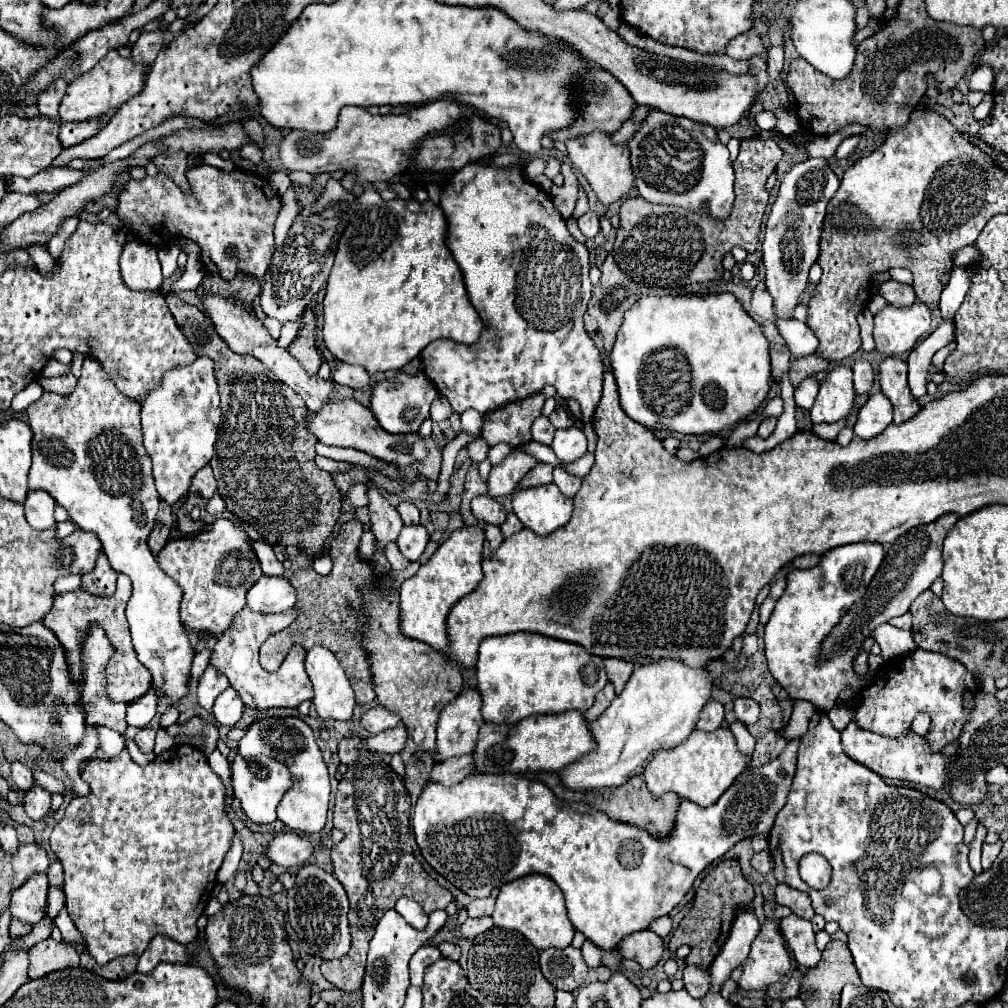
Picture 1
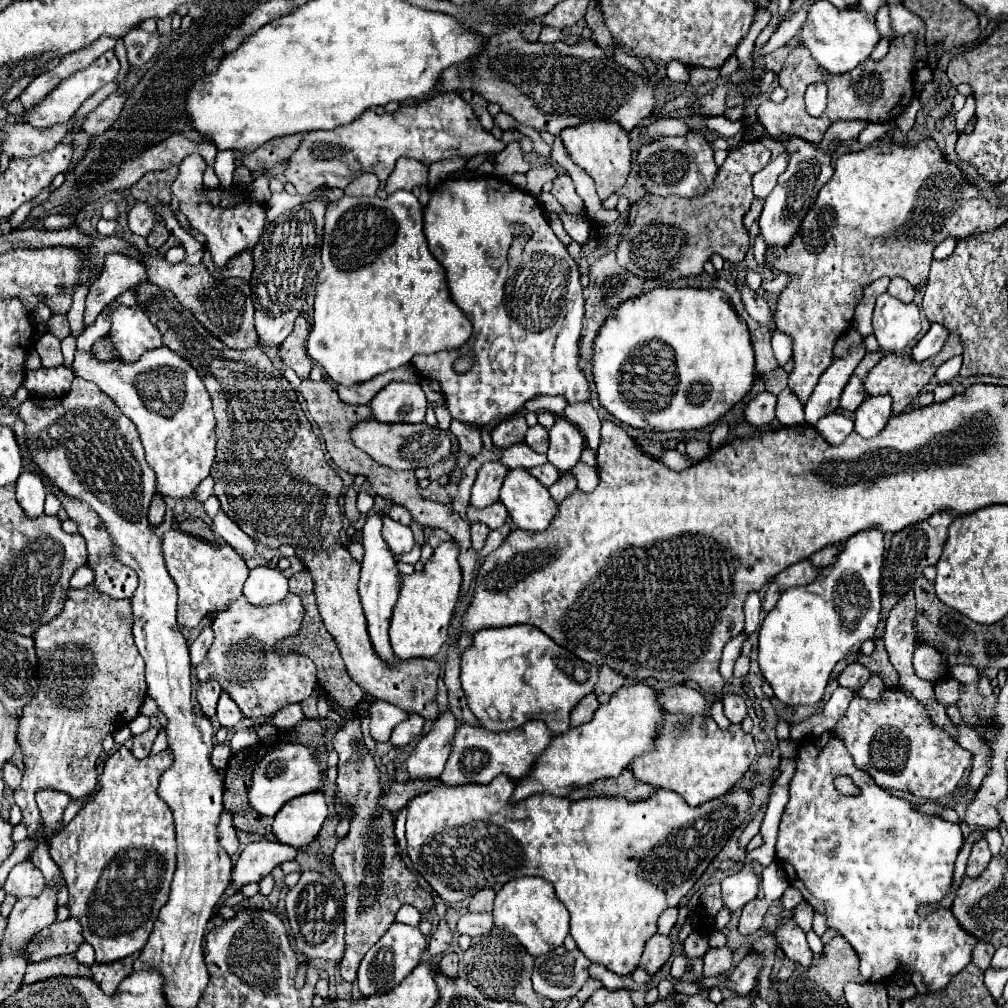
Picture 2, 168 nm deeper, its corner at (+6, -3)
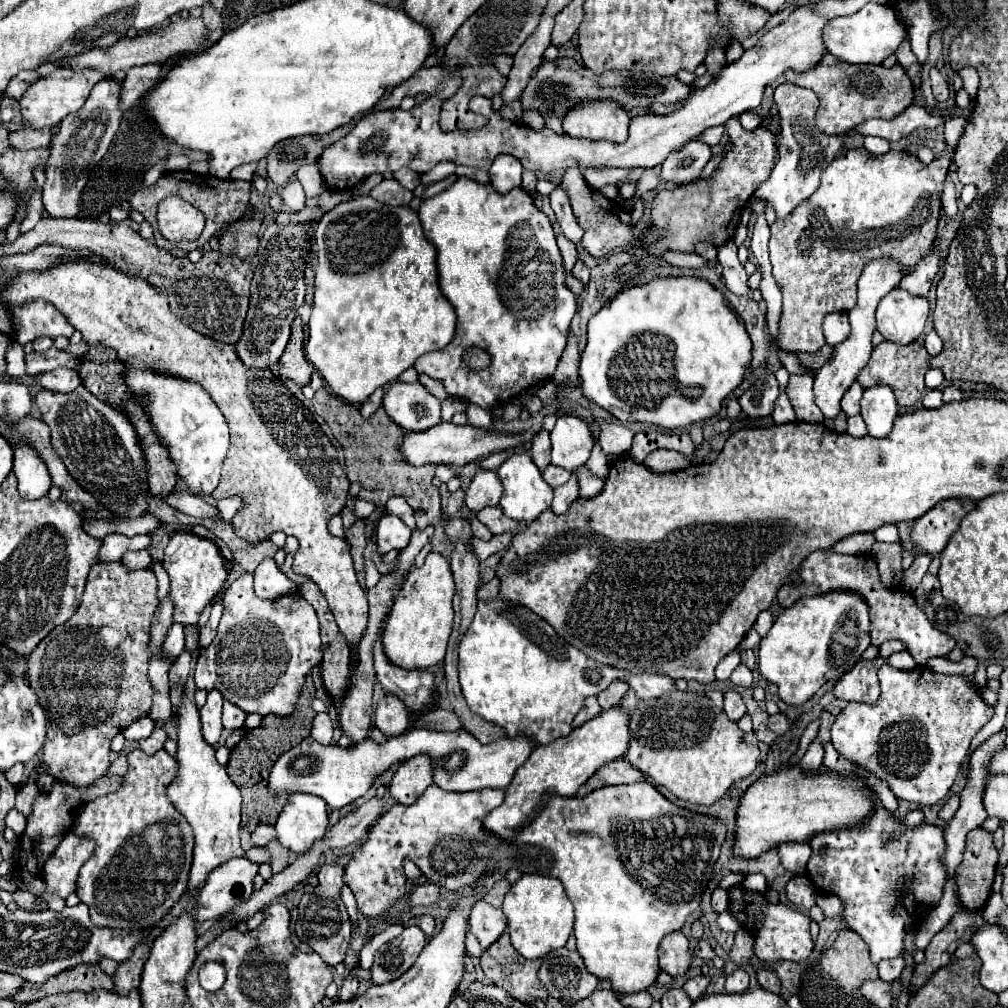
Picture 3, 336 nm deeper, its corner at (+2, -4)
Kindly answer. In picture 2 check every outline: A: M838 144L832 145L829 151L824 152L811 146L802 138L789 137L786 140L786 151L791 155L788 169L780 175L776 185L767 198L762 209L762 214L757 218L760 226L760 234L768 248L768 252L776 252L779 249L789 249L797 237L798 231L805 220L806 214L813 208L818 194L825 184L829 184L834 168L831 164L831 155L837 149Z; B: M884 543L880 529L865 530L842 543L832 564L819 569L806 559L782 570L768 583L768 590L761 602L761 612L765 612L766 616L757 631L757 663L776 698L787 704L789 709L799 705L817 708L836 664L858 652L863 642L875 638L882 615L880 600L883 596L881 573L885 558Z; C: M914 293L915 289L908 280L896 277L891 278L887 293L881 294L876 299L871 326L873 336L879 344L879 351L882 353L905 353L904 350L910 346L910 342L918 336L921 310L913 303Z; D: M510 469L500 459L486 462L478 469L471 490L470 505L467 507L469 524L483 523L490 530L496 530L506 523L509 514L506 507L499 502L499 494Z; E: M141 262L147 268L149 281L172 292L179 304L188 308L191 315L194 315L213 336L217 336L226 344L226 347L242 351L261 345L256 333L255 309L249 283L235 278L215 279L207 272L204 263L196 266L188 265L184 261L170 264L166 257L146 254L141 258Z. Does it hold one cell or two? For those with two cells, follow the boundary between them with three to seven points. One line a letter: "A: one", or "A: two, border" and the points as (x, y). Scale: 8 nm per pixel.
A: one
B: two, border (820, 569), (815, 578), (808, 583), (786, 589), (777, 599), (775, 606), (766, 614)
C: two, border (887, 293), (905, 302), (912, 303)
D: two, border (498, 502), (495, 501), (485, 507), (477, 507), (472, 503), (470, 504)
E: one

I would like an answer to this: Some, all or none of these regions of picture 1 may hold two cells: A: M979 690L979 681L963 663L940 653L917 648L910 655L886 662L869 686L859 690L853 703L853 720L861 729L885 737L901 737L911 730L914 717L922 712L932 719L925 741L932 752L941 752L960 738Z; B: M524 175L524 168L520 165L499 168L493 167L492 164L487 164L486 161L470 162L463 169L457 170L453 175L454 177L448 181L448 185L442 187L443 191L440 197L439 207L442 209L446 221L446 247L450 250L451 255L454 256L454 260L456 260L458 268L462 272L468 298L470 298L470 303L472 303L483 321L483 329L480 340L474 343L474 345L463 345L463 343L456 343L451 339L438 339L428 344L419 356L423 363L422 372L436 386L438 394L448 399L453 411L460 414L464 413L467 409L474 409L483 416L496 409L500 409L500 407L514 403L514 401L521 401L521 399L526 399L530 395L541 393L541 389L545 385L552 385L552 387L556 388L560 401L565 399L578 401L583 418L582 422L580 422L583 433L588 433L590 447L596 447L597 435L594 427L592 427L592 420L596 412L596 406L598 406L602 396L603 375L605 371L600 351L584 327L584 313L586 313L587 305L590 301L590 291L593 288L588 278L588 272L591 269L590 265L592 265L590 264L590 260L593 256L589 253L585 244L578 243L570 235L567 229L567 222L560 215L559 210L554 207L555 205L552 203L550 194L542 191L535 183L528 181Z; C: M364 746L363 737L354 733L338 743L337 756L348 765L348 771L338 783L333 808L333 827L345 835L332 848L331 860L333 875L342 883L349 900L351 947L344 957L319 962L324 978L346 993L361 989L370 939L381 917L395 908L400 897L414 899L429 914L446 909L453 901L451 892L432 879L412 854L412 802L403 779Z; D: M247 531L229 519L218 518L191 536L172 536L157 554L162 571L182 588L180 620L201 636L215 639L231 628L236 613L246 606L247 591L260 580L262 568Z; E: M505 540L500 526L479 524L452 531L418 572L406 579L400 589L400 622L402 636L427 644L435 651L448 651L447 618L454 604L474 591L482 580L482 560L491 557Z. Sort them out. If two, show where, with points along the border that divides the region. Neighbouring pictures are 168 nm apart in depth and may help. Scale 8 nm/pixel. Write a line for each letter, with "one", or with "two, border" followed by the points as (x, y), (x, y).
A: one
B: one
C: one
D: one
E: two, border (484, 525), (482, 527), (484, 540), (481, 548), (483, 557)

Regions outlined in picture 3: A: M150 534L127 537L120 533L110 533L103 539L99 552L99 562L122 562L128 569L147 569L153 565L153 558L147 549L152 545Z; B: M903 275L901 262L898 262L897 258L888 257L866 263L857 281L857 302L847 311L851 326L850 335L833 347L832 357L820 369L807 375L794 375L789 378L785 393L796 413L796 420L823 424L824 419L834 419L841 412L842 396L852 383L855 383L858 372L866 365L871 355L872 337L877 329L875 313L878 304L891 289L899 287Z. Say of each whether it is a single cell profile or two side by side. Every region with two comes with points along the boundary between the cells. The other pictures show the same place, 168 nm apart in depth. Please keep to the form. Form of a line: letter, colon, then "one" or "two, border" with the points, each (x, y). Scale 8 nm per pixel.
A: two, border (146, 550), (128, 550), (120, 558), (121, 561)
B: two, border (813, 372), (812, 392), (814, 402), (825, 418)

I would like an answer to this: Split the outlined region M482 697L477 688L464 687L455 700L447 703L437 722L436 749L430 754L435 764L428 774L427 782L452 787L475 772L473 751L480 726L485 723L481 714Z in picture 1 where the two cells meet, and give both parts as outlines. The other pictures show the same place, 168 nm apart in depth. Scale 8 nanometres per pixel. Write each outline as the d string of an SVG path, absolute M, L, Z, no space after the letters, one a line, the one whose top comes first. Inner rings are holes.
M464 687L463 692L455 700L447 703L440 712L437 722L436 749L430 754L430 759L435 763L442 763L451 757L473 754L480 726L485 723L481 714L482 697L477 688Z
M473 754L451 757L442 763L435 763L428 774L427 782L452 787L475 772Z

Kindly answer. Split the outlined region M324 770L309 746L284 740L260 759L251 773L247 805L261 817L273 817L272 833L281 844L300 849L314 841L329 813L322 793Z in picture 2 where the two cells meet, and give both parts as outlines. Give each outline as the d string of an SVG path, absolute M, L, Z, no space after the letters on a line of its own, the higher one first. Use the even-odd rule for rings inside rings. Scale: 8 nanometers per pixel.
M281 740L253 768L251 784L247 788L247 805L261 817L276 816L278 810L296 796L321 790L323 774L323 767L313 749L301 743L290 744Z
M321 790L286 802L273 816L272 833L281 844L300 849L314 841L329 813Z

